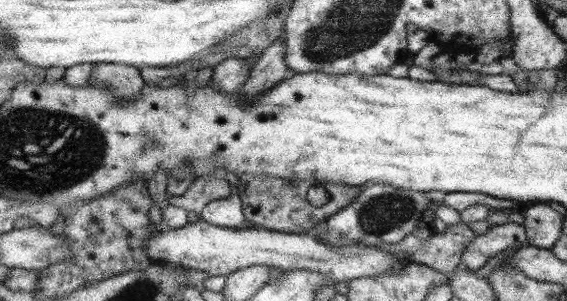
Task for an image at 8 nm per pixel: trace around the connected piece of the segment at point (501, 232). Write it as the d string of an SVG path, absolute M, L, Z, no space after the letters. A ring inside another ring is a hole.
M511 221L502 225L492 225L483 234L475 235L475 238L466 244L466 249L461 255L462 267L479 270L489 258L504 251L508 246L527 240L523 225Z

